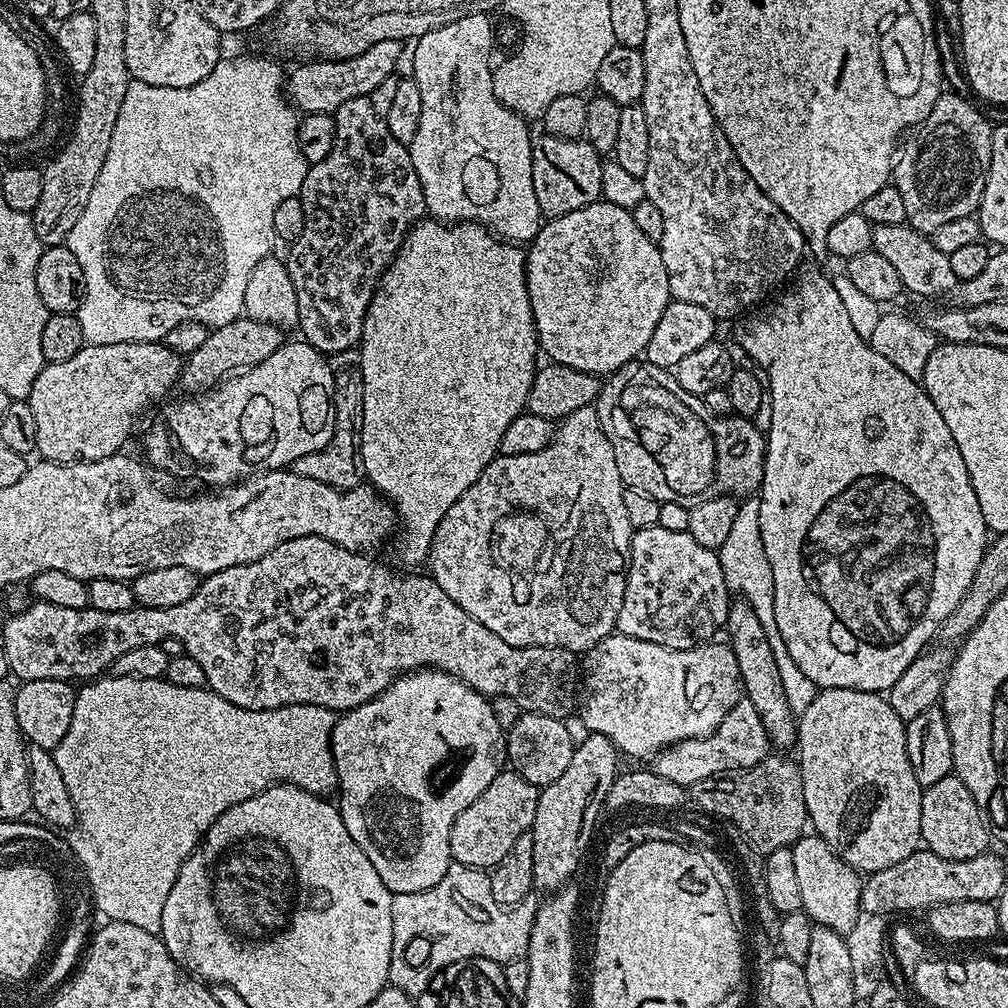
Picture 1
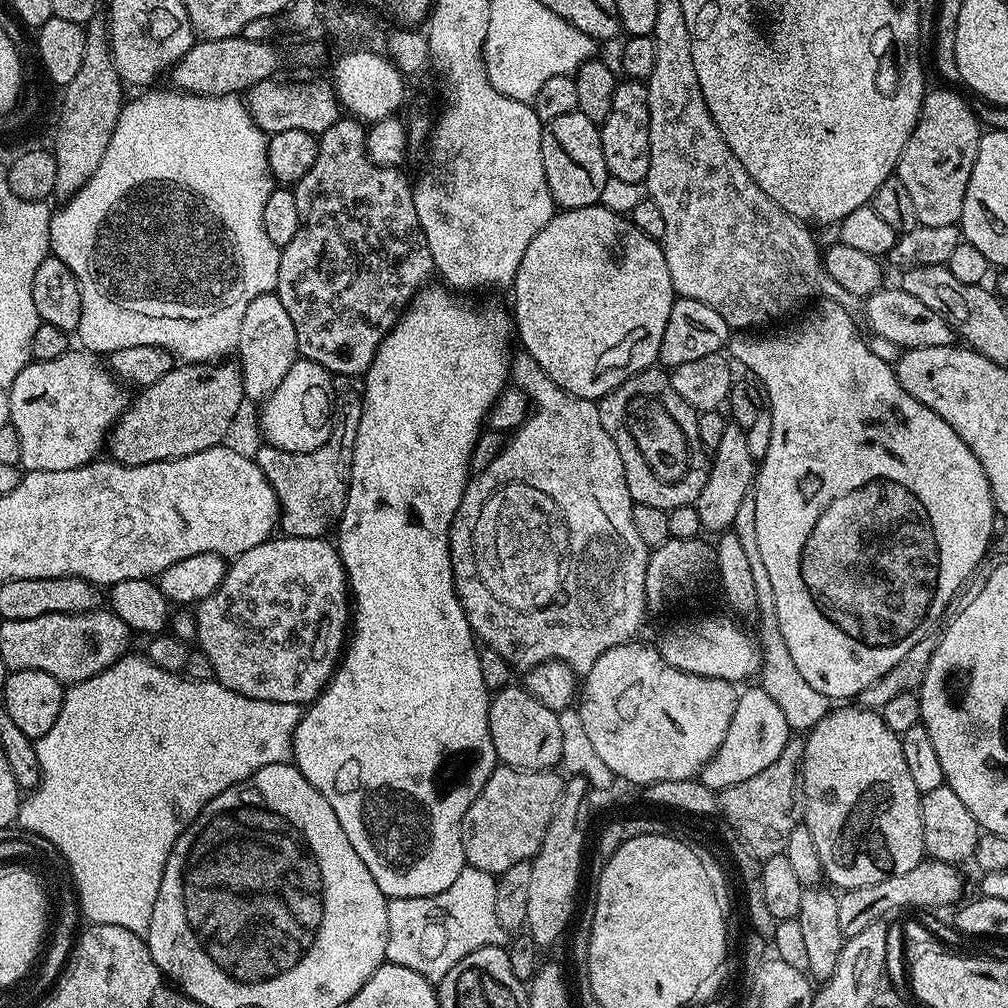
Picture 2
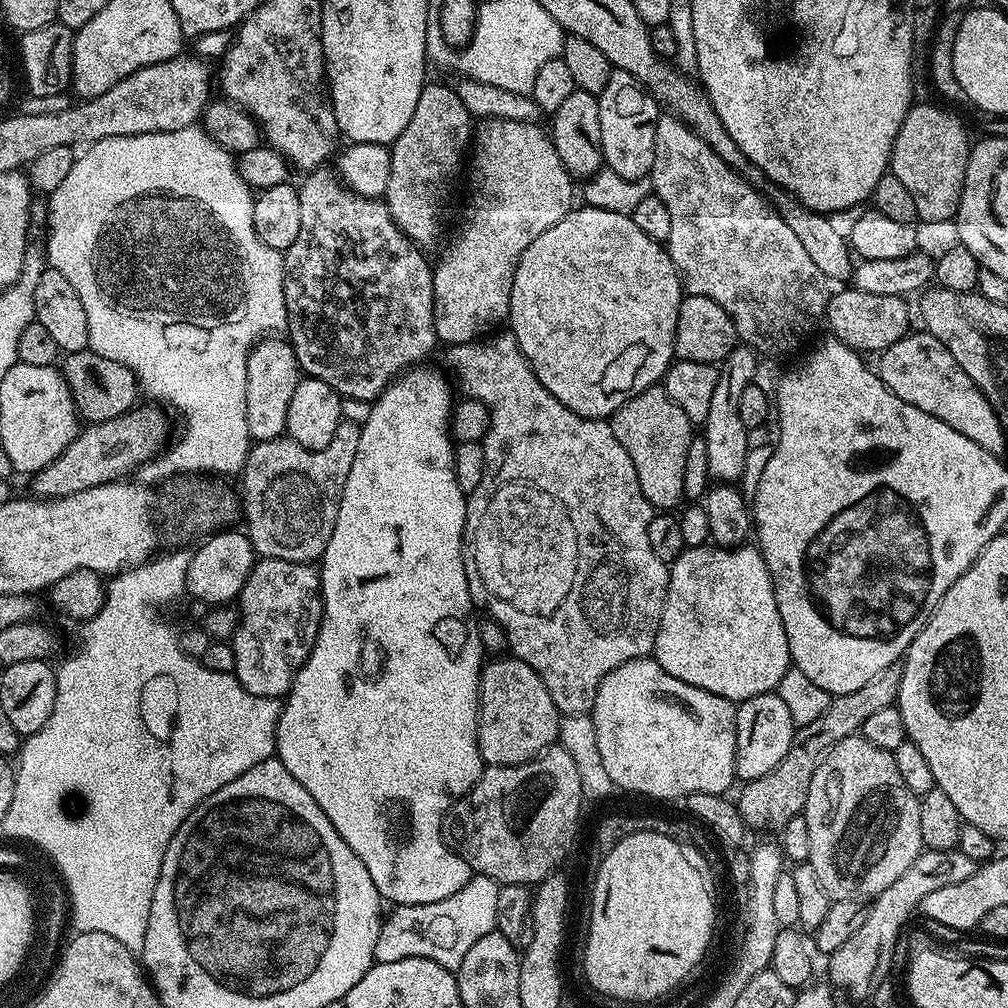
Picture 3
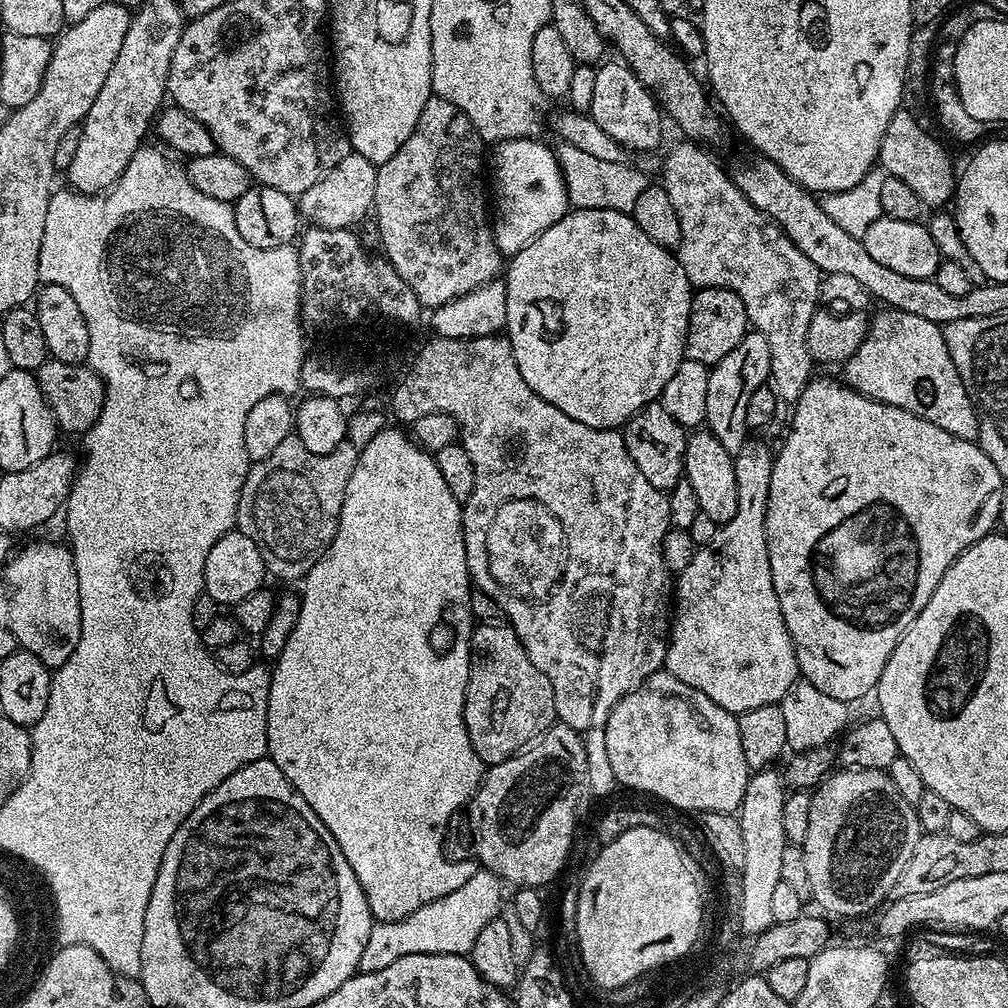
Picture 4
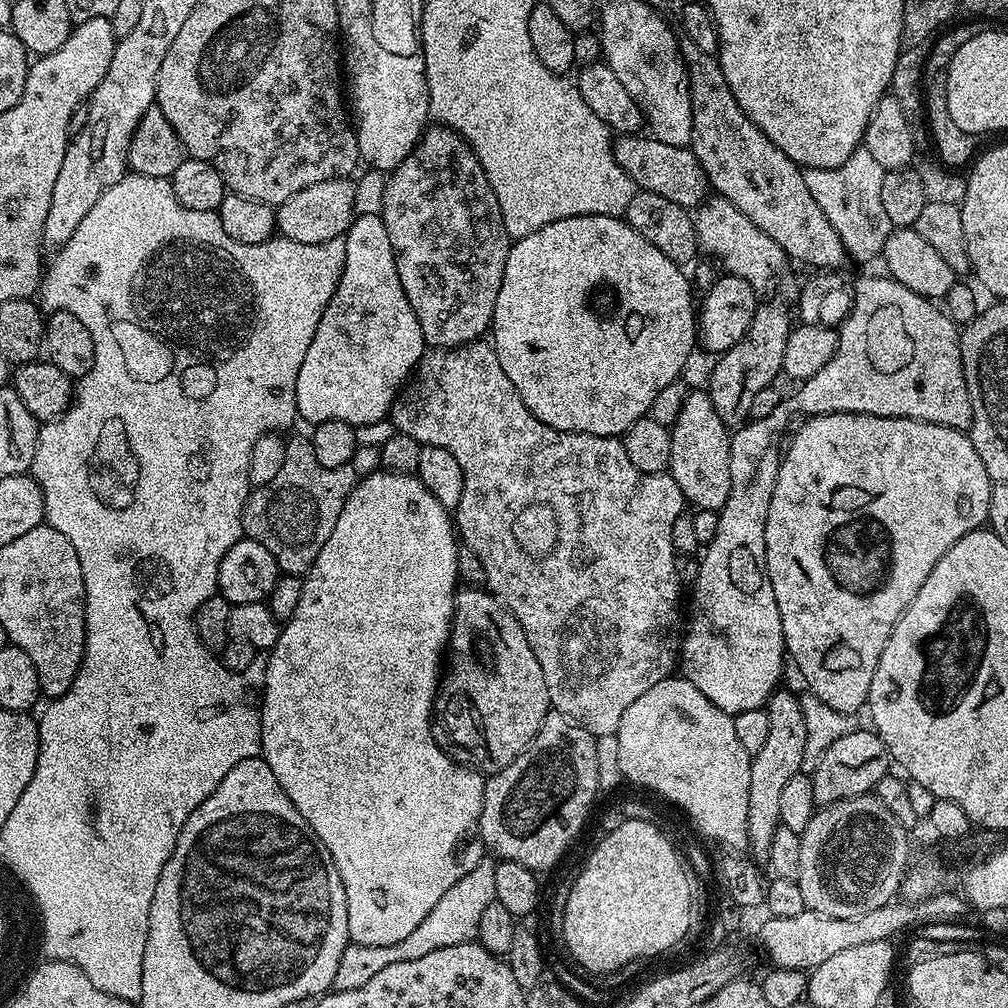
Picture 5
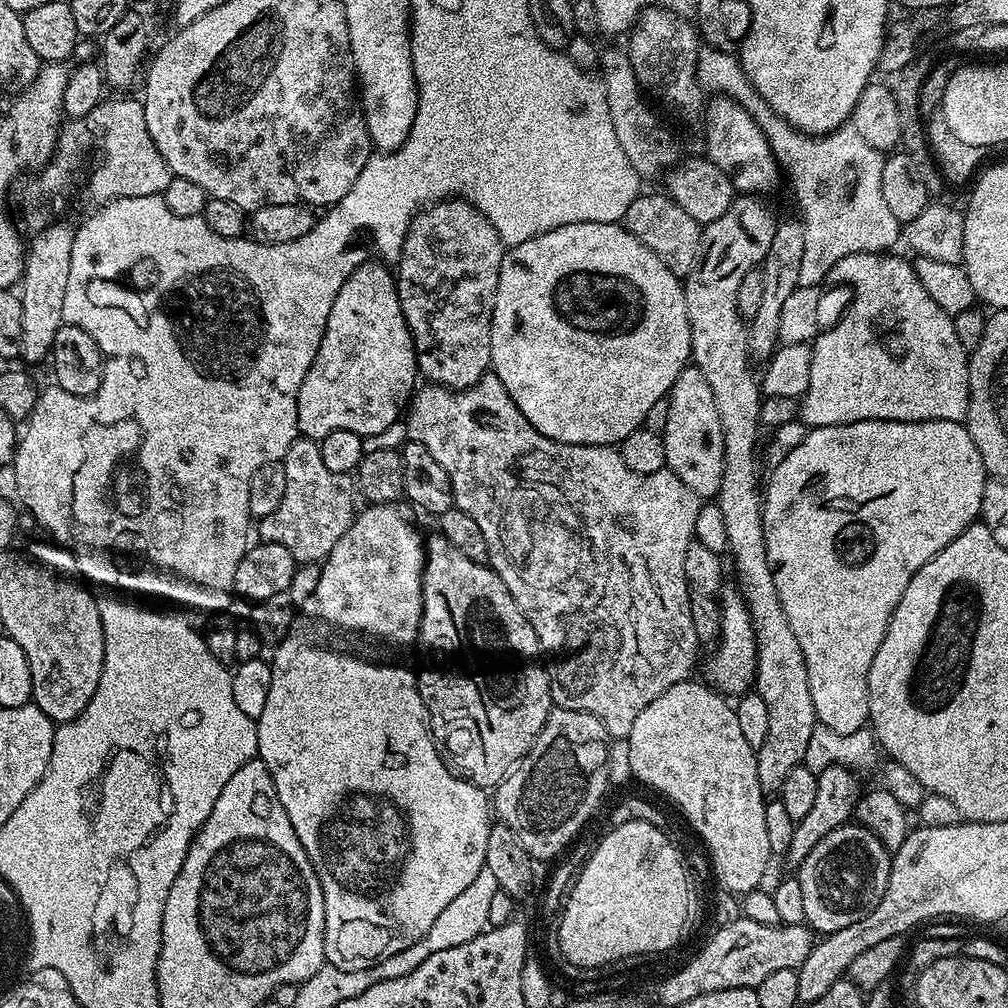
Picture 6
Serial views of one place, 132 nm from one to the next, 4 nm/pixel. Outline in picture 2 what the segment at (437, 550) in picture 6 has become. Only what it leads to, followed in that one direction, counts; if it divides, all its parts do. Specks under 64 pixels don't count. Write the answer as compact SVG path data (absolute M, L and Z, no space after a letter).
M523 686L503 688L489 699L488 733L501 765L521 768L524 772L547 772L560 764L562 733L558 726L558 713L547 709Z

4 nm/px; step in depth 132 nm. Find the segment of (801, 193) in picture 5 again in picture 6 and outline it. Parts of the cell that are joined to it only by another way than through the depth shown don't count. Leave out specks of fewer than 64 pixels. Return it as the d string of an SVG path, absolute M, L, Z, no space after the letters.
M713 95L702 112L704 118L704 148L706 156L730 178L735 191L740 194L768 194L782 180L780 161L772 153L766 134L754 118L731 96Z

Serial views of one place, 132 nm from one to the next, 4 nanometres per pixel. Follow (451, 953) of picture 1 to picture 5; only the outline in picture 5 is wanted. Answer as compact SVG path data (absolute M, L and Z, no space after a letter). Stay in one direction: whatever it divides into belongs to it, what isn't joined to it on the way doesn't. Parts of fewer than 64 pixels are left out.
M492 858L480 860L473 868L469 867L442 898L438 898L434 910L422 918L422 923L415 928L402 942L394 942L394 946L362 946L349 943L348 949L342 954L342 962L338 962L338 974L334 974L332 988L342 990L358 990L365 982L370 982L374 974L378 974L385 966L394 966L394 962L410 962L413 958L426 958L434 950L442 950L442 946L458 946L476 940L478 922L486 906L496 899L494 890L494 870L497 861Z

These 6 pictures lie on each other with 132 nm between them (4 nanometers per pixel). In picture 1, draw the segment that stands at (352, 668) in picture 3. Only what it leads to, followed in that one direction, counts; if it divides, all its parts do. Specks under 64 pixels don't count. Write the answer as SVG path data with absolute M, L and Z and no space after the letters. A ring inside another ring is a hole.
M431 218L412 225L412 229L404 236L392 265L384 271L383 278L376 286L368 313L364 318L358 353L358 367L364 383L364 405L362 406L362 430L360 431L360 466L367 483L383 494L388 503L396 509L398 517L400 541L396 544L396 556L405 564L403 567L412 570L415 564L423 565L428 559L428 551L434 538L434 530L438 530L438 522L478 482L482 470L495 460L502 442L502 430L514 422L528 406L528 395L532 379L538 367L538 341L534 314L530 310L530 294L526 282L526 252L523 247L497 238L483 224L471 222L441 222ZM421 670L409 672L407 676L399 676L375 700L367 700L362 706L348 709L332 728L332 764L336 768L336 782L338 793L340 792L340 800L338 799L340 817L342 822L346 822L346 830L350 830L350 838L354 838L358 846L362 846L362 854L366 854L374 870L378 870L378 878L382 878L382 882L394 894L397 892L414 894L430 890L438 886L438 882L442 882L446 870L454 863L450 854L450 830L458 814L462 814L462 810L466 810L466 806L470 806L470 802L474 802L474 798L478 798L478 794L482 794L482 790L486 790L486 786L490 786L490 782L494 782L494 778L498 778L498 774L505 771L507 759L506 732L498 726L498 721L494 718L489 697L475 692L449 672Z

